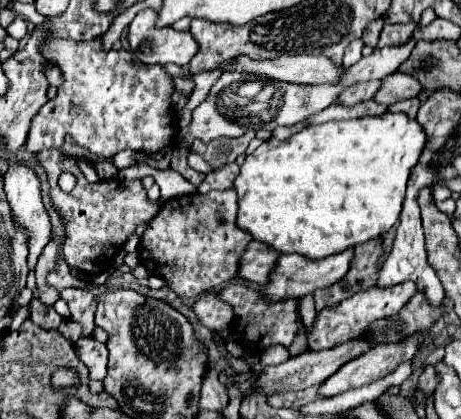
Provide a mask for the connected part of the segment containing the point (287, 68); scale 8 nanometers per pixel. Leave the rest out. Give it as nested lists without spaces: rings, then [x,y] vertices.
[[[246,56],[224,62],[224,70],[248,70],[252,74],[262,74],[268,78],[292,82],[292,84],[338,84],[344,68],[336,66],[326,56],[280,56],[276,60],[252,60]]]

